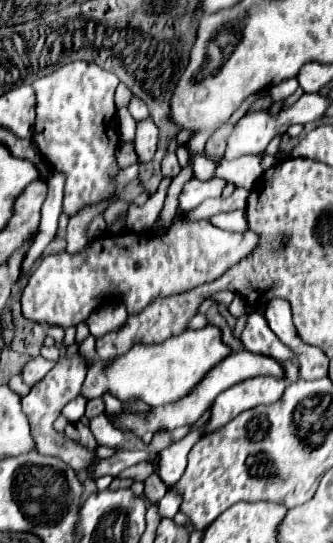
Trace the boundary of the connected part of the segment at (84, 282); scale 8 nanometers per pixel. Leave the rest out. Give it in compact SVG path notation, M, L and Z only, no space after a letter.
M183 209L177 211L173 217L167 233L163 235L153 235L151 231L147 233L122 233L115 243L107 243L107 233L92 239L89 245L85 245L77 253L55 253L47 255L35 273L29 277L27 287L23 289L21 295L21 305L23 305L23 315L31 321L37 323L49 323L49 325L61 325L61 327L71 327L79 325L81 321L87 319L91 311L95 311L103 299L119 299L129 315L137 315L147 307L149 303L171 297L183 291L189 291L197 285L209 283L217 277L221 277L229 267L239 263L239 259L247 257L257 245L257 235L253 231L247 233L231 233L225 229L215 227L209 219L199 219L191 223L187 219L187 213Z

